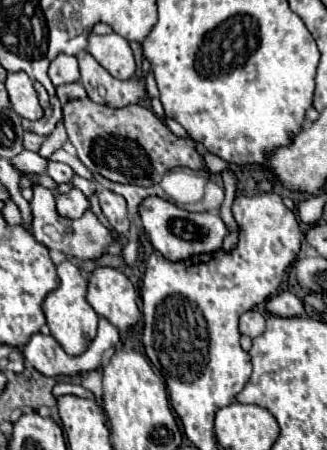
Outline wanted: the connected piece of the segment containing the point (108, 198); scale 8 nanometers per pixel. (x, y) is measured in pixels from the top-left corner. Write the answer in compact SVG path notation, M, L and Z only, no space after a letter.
M102 189L98 193L100 197L100 205L102 205L102 211L104 215L108 217L112 229L116 233L128 233L128 227L130 227L130 219L128 219L128 209L126 209L126 199L118 193L112 193L108 189Z

